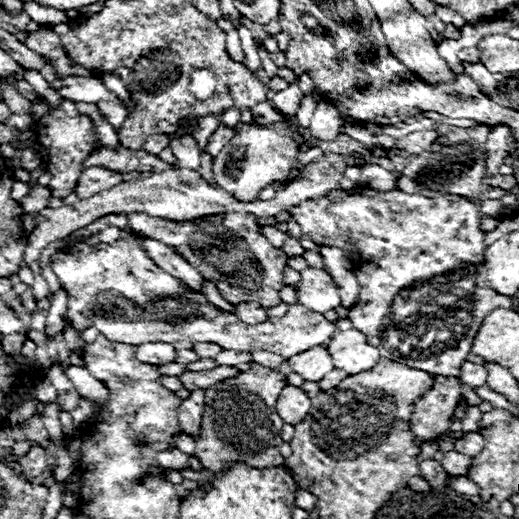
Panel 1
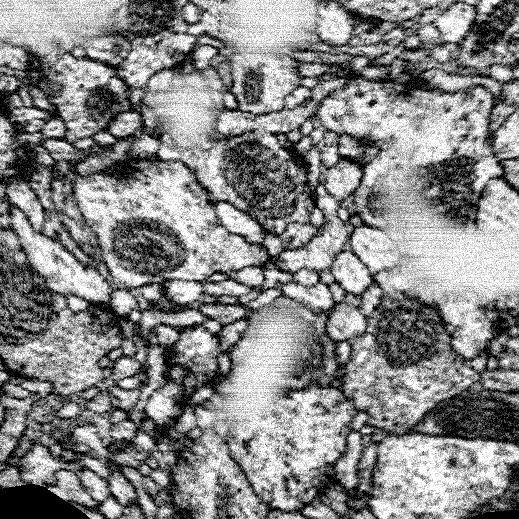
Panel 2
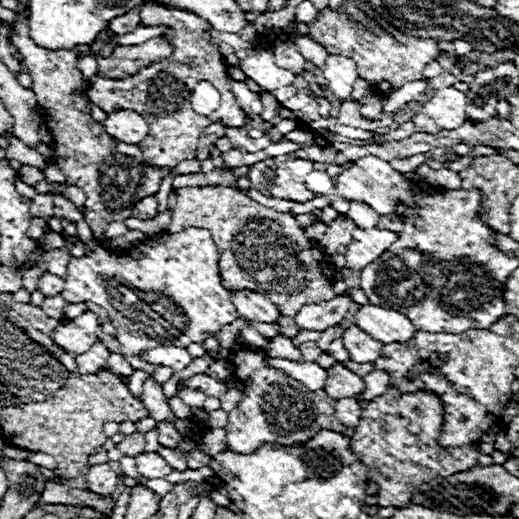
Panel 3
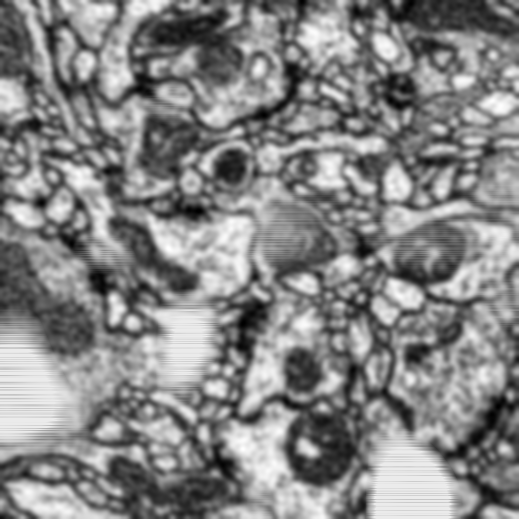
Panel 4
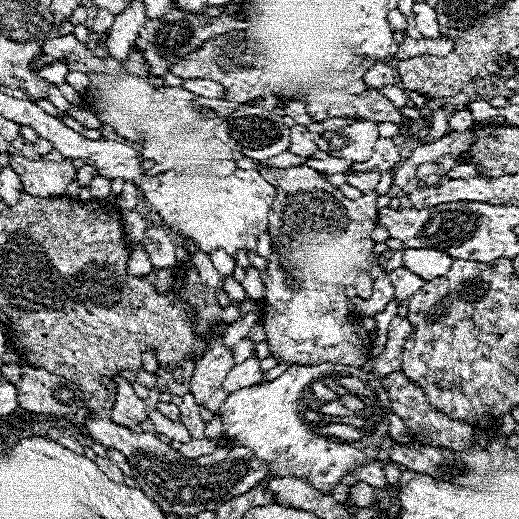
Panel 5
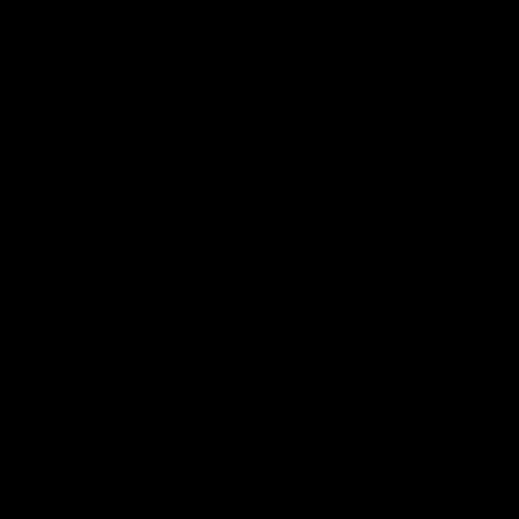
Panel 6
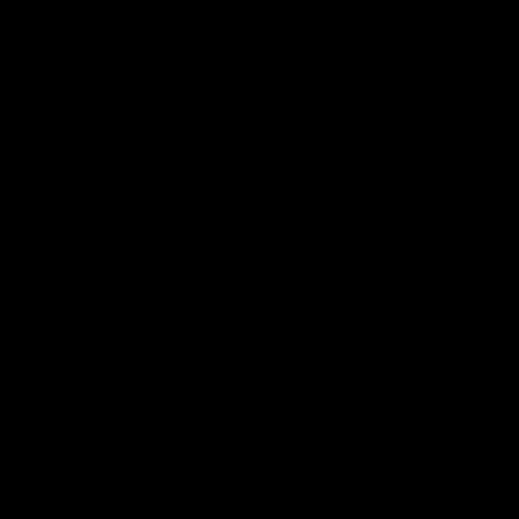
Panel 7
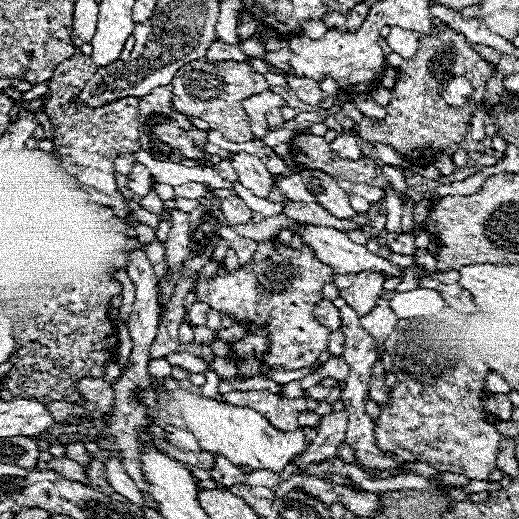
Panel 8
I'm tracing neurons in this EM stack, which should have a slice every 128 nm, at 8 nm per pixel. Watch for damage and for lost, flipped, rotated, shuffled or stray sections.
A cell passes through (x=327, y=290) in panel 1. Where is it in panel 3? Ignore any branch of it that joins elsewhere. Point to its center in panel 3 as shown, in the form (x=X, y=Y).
(x=367, y=245)

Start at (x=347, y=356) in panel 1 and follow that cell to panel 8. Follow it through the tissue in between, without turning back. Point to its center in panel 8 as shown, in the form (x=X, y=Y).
(x=419, y=302)

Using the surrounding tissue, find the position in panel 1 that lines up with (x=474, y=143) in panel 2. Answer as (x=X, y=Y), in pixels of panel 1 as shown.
(x=465, y=264)

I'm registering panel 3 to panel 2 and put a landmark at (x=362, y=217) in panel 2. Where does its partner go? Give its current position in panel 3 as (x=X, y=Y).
(x=381, y=301)

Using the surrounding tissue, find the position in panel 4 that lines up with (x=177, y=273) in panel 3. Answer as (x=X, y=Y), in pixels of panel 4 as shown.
(x=208, y=244)

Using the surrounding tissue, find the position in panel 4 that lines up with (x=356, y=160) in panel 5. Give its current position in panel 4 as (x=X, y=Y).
(x=327, y=187)

